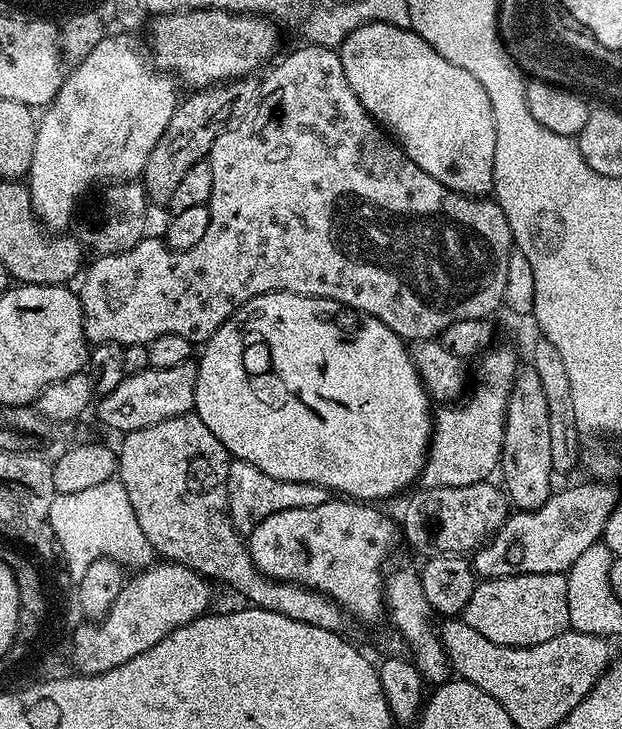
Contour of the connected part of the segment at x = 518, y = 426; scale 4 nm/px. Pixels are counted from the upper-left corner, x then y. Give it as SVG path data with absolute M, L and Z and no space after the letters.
M530 366L521 367L517 371L515 380L512 381L512 393L508 396L508 413L506 414L506 422L504 423L504 437L502 438L502 454L500 455L498 476L504 479L502 487L510 501L511 507L522 512L538 510L540 506L551 498L554 491L554 485L552 485L554 473L552 471L552 459L550 458L550 414L546 414L546 390L542 388L542 382L538 382L538 370L534 370Z

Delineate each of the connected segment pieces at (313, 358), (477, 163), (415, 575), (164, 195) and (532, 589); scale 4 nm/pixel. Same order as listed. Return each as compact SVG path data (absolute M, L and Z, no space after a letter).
M267 292L261 296L256 296L252 300L246 301L240 309L230 317L226 322L222 322L222 326L218 326L218 330L203 345L200 360L196 364L196 407L195 415L202 418L202 422L206 422L206 426L210 426L210 434L214 434L214 438L218 438L218 442L222 442L222 446L228 451L229 457L245 460L254 466L258 466L258 470L262 470L266 474L270 474L270 478L278 478L286 482L310 482L317 484L323 488L327 488L329 493L343 494L345 497L351 498L357 502L380 502L376 500L388 500L391 496L399 494L403 488L411 489L413 485L420 479L420 471L424 469L424 458L428 455L428 441L432 439L432 421L434 419L434 408L430 403L428 391L424 389L424 383L420 380L418 370L412 361L412 354L409 345L398 334L394 334L394 330L390 330L390 326L386 326L382 322L378 322L378 318L366 316L362 312L354 312L350 308L341 306L336 300L327 300L321 296L303 296L302 294L294 294L293 292Z
M382 22L358 26L354 34L341 42L338 51L342 70L346 70L346 82L350 82L350 90L358 94L358 102L362 102L376 123L391 133L405 154L418 167L426 170L430 178L464 196L484 198L492 192L496 137L494 118L498 113L490 110L490 98L486 98L482 82L478 82L470 70L462 70L462 66L446 62L446 58L442 58L430 42L423 40L411 28L399 28Z
M404 564L397 568L389 567L384 577L384 598L387 615L392 615L391 627L398 630L407 642L410 659L419 670L420 677L432 686L443 684L450 676L448 655L444 652L437 629L428 625L434 619L434 613L430 602L426 602L426 593L422 591L419 571Z
M221 82L212 84L209 88L197 88L188 94L192 96L185 100L183 97L177 103L170 118L170 126L166 126L162 138L158 138L158 146L150 150L150 158L146 158L142 173L144 193L153 205L167 206L178 182L182 182L186 175L186 170L205 159L214 146L214 138L218 138L218 134L229 127L230 121L237 115L236 103L240 100L240 86L236 82Z
M555 572L554 574L524 574L503 576L498 579L479 581L470 596L470 601L464 607L462 619L468 626L489 638L499 645L510 645L515 648L528 648L530 645L540 645L569 631L569 594L568 579L565 573Z

